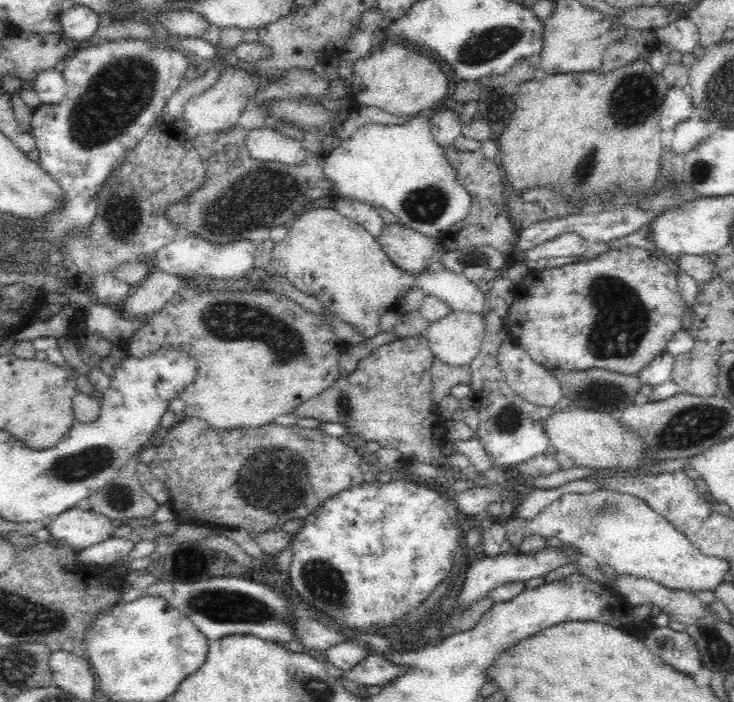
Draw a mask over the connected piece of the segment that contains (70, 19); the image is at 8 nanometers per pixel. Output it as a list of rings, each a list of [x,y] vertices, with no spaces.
[[[76,5],[61,12],[61,25],[65,37],[81,41],[90,39],[103,22],[103,16],[90,6]]]

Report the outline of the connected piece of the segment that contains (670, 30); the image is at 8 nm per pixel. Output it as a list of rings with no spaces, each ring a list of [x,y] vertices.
[[[681,15],[674,22],[660,28],[650,29],[654,41],[664,43],[672,51],[690,54],[699,45],[699,30],[688,16]]]

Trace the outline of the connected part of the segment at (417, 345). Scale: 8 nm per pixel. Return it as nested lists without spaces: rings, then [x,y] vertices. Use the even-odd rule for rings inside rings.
[[[424,334],[395,339],[375,348],[358,362],[353,372],[336,378],[332,386],[298,406],[294,413],[322,423],[340,423],[361,444],[375,441],[380,448],[396,448],[404,465],[418,462],[442,466],[442,449],[447,440],[444,420],[438,413],[439,405],[431,395],[433,360]]]

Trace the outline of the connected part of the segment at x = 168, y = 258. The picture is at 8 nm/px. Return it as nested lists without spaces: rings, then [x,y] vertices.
[[[179,235],[173,242],[158,251],[152,262],[155,269],[179,276],[181,280],[188,280],[190,277],[239,279],[247,277],[254,270],[254,258],[259,243],[258,240],[240,240],[226,242],[226,244],[213,244],[196,236]]]

